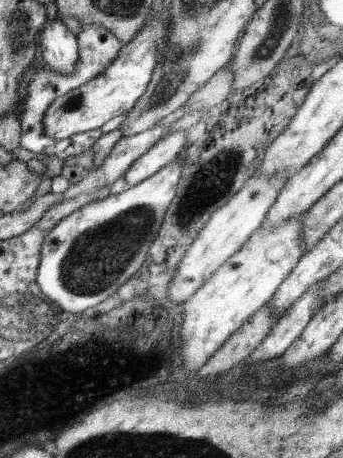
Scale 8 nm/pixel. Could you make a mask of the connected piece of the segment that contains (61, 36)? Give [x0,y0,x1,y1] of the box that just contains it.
[38,20,79,76]

